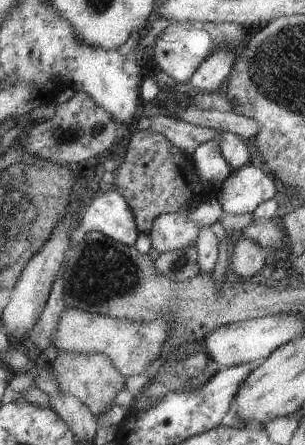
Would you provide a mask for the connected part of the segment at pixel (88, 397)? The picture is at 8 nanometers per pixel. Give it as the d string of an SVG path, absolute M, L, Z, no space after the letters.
M61 350L55 354L54 364L61 389L67 395L73 395L84 401L99 417L103 413L111 411L117 395L123 389L128 389L128 377L107 354L76 354Z

